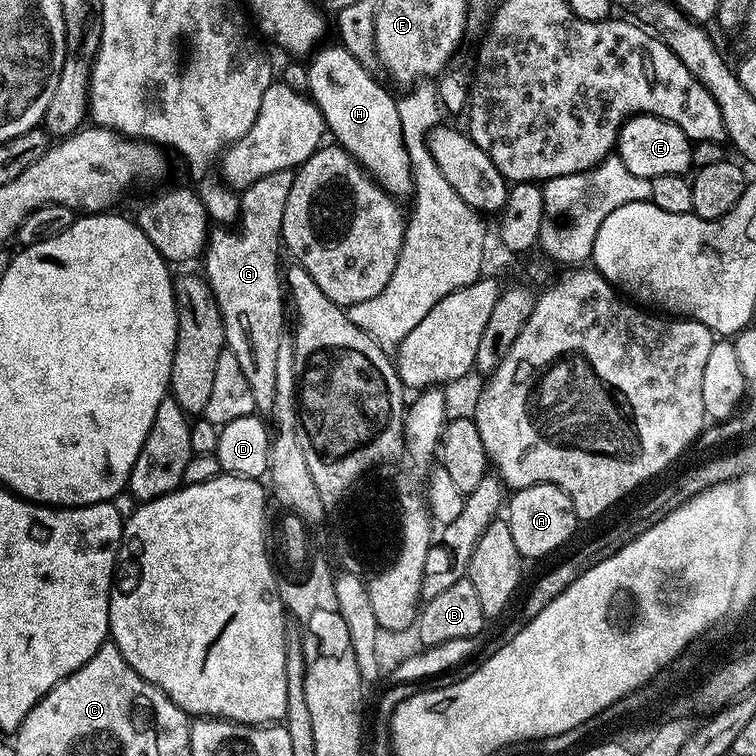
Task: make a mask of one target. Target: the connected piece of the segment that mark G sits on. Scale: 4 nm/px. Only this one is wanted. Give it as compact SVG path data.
M293 169L278 170L258 178L249 188L239 193L240 215L235 226L216 226L209 231L208 244L202 257L202 275L207 280L212 296L218 302L224 327L224 343L227 351L238 358L242 374L250 382L254 393L256 412L271 413L274 406L274 382L278 371L278 342L286 335L284 312L286 316L286 292L282 287L282 264L276 251L282 248L282 214L286 214L286 198L290 198L290 186L294 186L296 172Z

